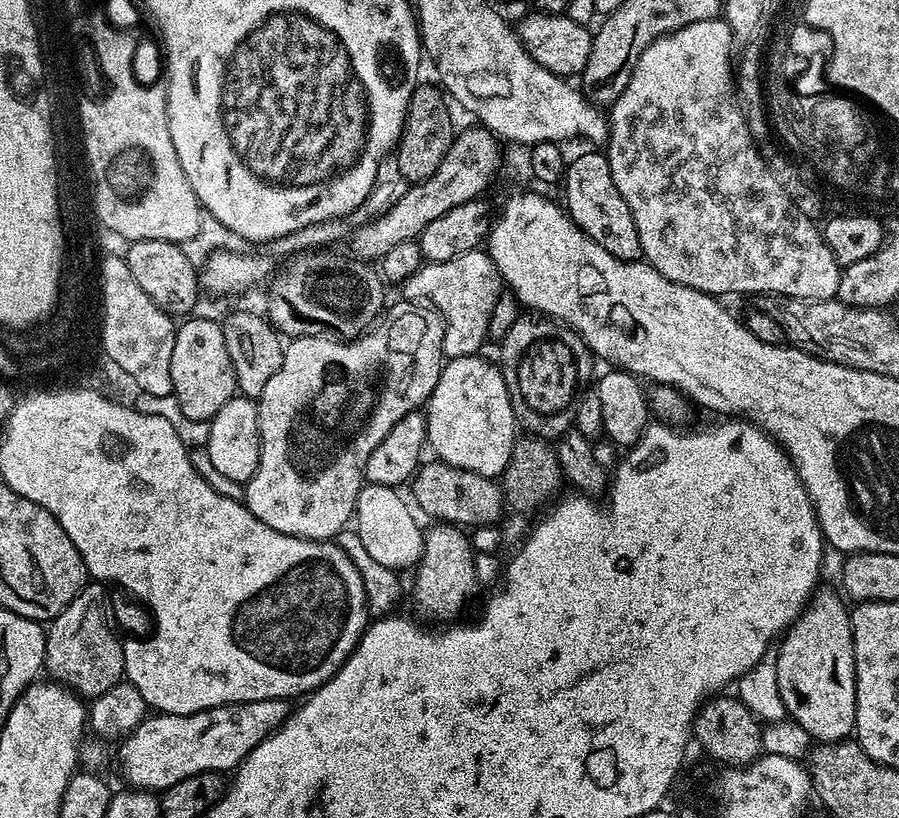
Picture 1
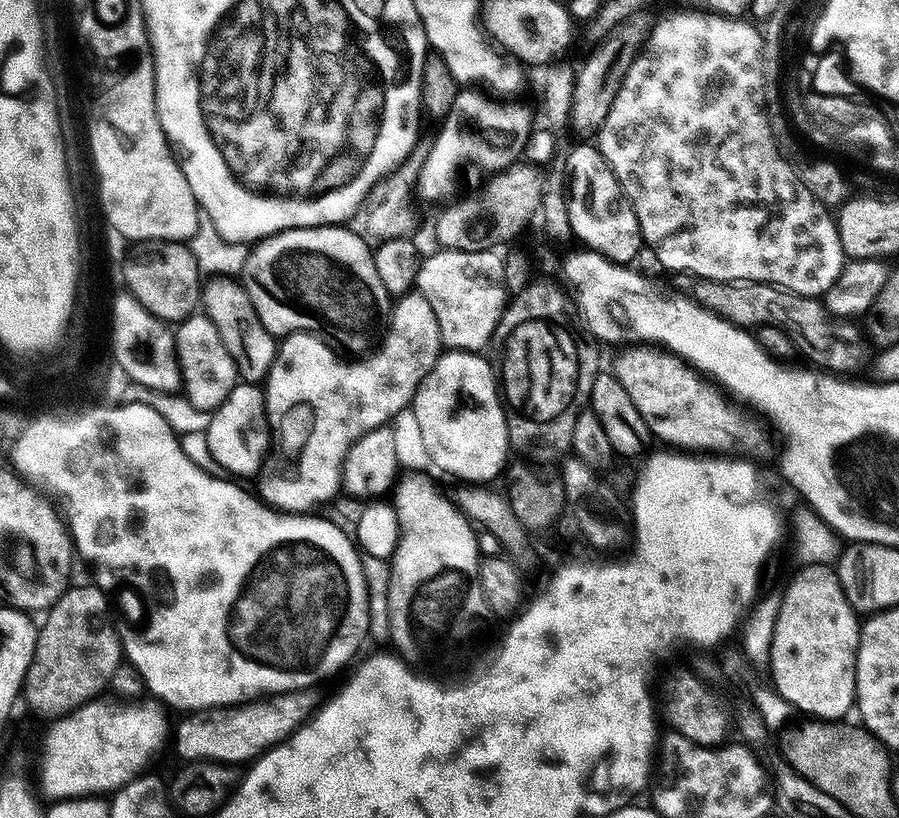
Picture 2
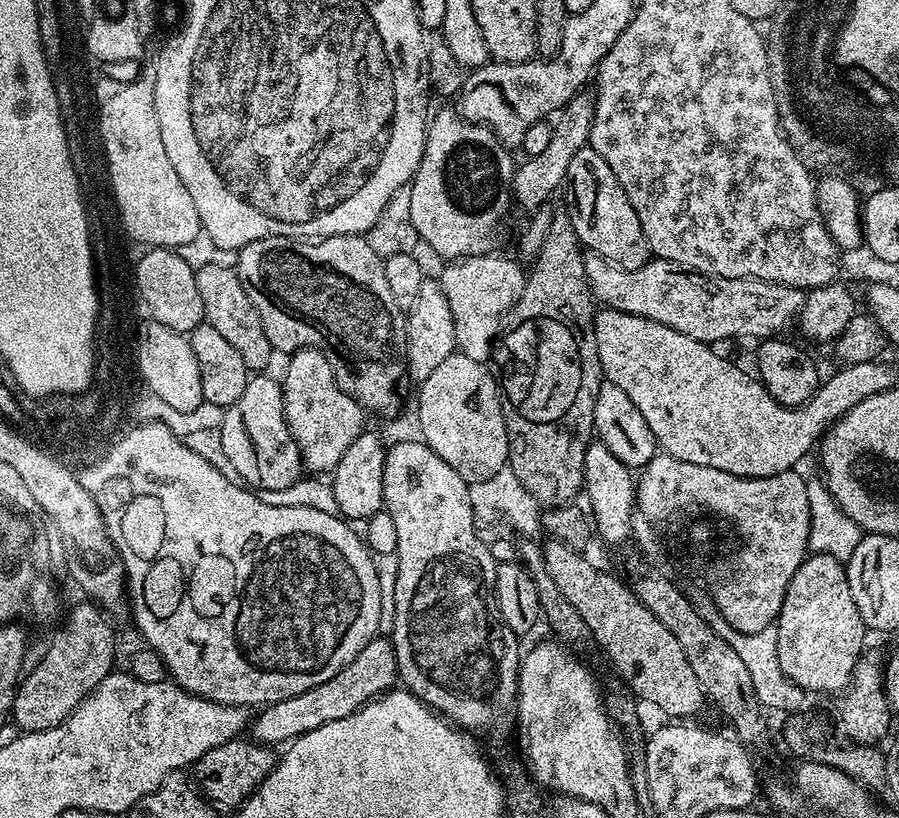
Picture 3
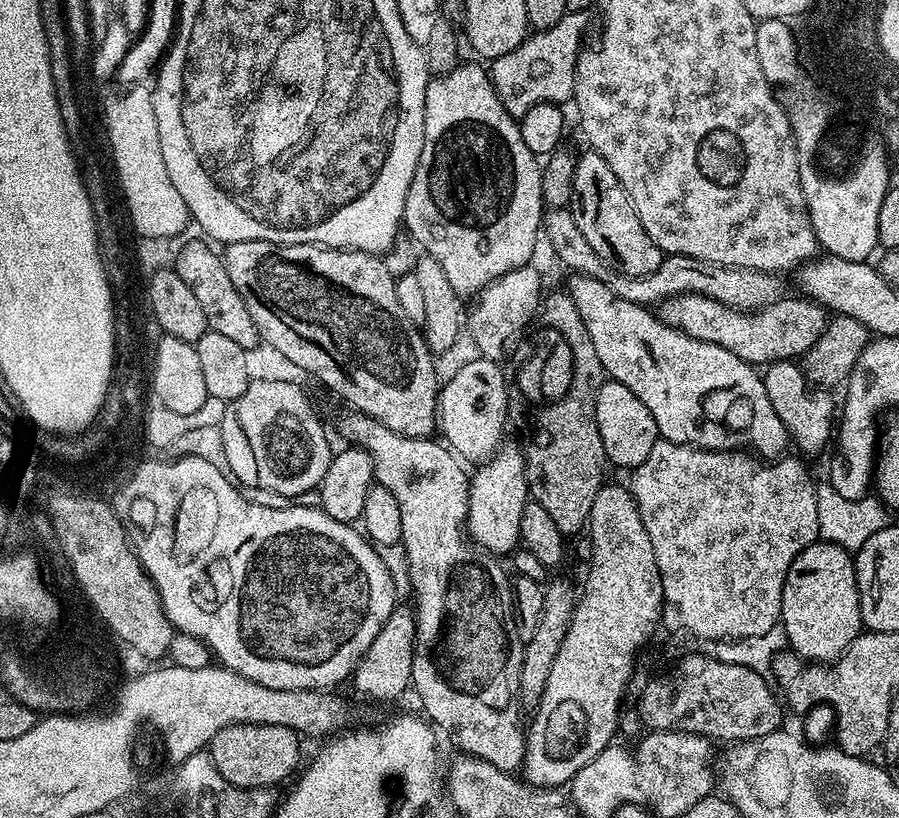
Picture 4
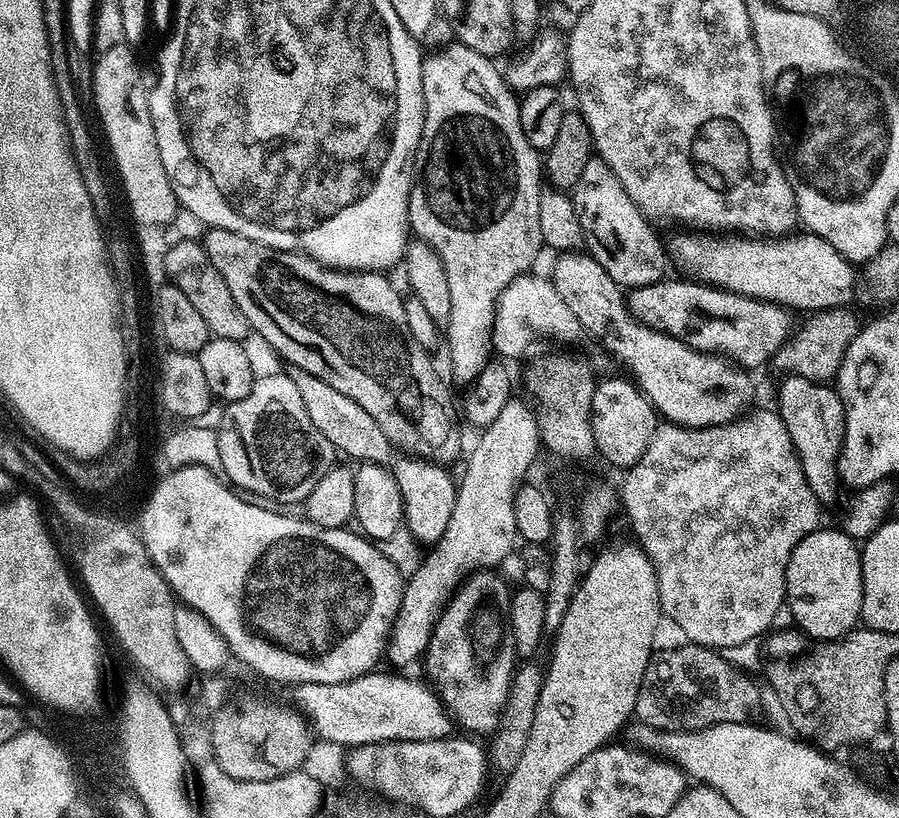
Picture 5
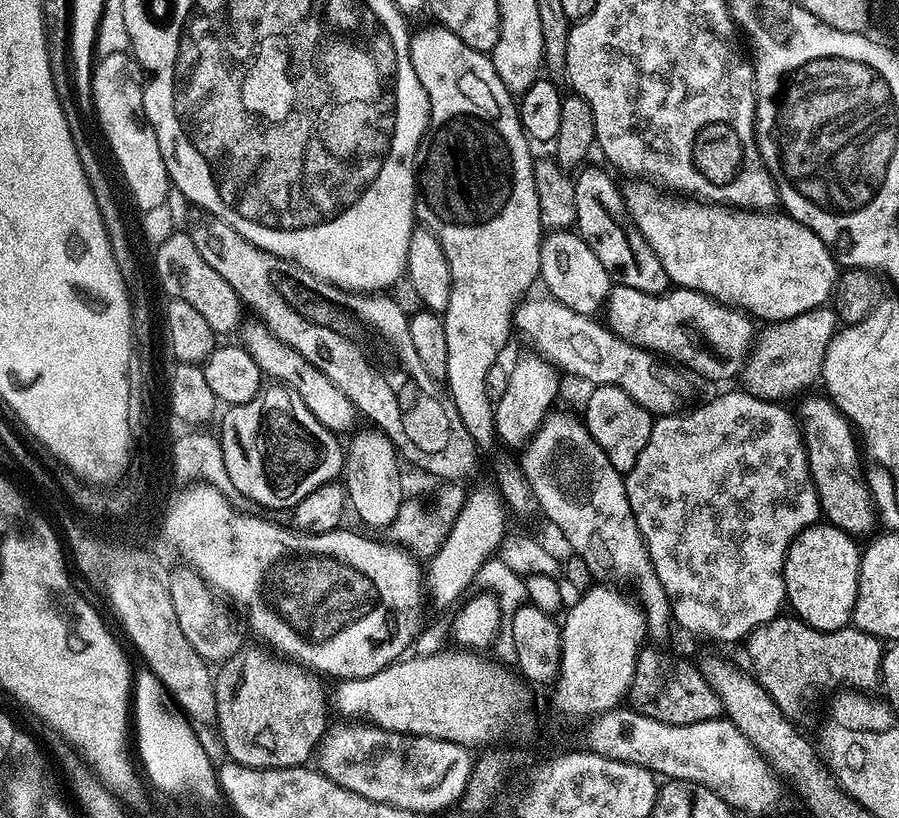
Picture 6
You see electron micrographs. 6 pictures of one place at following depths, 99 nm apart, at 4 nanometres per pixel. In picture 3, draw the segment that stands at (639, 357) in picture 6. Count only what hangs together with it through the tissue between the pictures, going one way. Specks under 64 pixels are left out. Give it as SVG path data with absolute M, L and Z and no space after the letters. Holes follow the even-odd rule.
M485 254L483 256L463 257L457 261L447 263L438 283L447 296L447 304L450 306L451 317L454 318L454 330L456 345L459 351L472 361L485 363L491 357L492 345L501 331L504 317L516 304L520 292L524 288L526 274L515 259L508 260L497 254Z

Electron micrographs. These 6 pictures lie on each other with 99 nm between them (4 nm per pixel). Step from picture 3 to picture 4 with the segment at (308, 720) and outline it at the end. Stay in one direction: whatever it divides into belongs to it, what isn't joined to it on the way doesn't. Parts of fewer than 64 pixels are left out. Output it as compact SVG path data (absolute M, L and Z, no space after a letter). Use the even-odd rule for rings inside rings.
M398 606L386 618L378 638L370 642L370 650L356 664L356 671L350 677L350 684L356 687L360 696L368 700L396 700L412 683L412 647L416 641L416 618L411 607Z

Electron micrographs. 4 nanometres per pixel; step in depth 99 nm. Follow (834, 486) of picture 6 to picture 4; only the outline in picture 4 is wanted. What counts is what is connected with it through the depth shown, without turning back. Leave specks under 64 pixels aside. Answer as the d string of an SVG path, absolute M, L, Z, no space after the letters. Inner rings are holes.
M776 360L763 369L766 394L770 398L770 406L774 406L774 414L782 418L782 426L786 426L793 445L797 444L805 457L820 452L834 436L834 417L838 412L838 404L832 401L827 387L817 386L804 374L799 363L790 360Z

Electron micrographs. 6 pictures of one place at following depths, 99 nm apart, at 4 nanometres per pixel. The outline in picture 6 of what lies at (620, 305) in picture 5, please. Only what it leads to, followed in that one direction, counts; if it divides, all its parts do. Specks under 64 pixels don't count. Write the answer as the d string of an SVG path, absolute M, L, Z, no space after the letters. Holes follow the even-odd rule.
M552 230L541 239L539 279L542 284L544 280L545 286L548 287L546 292L549 297L578 314L591 317L597 315L599 308L601 311L614 283L602 262L594 258L594 250L590 250L584 239L572 230Z

